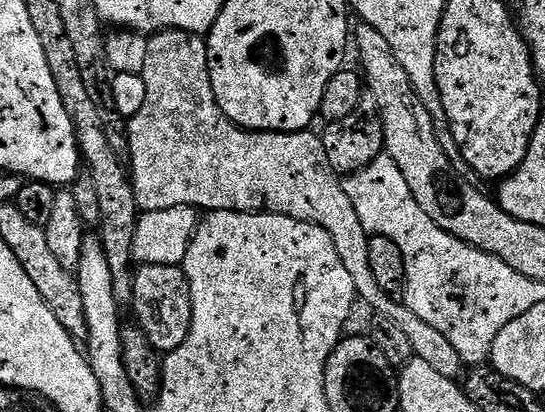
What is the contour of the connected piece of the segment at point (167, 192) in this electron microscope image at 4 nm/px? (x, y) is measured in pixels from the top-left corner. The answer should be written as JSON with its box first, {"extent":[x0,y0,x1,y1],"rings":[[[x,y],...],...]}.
{"extent":[125,29,464,380],"rings":[[[165,29],[147,37],[145,67],[141,74],[145,79],[145,103],[141,111],[126,122],[125,149],[131,152],[129,176],[135,187],[135,198],[143,213],[165,211],[174,205],[188,205],[200,211],[237,211],[238,213],[276,213],[305,223],[320,225],[333,239],[345,271],[353,278],[353,287],[376,309],[380,318],[387,318],[405,331],[414,356],[425,359],[445,379],[456,380],[464,372],[461,355],[453,343],[441,335],[441,331],[429,327],[425,319],[417,319],[402,300],[390,297],[377,284],[369,268],[369,229],[359,218],[360,206],[352,201],[340,174],[333,171],[329,155],[325,155],[322,136],[315,131],[302,133],[260,133],[242,129],[227,118],[225,111],[213,95],[213,87],[207,70],[207,42],[198,33],[186,33],[180,29]]]}

